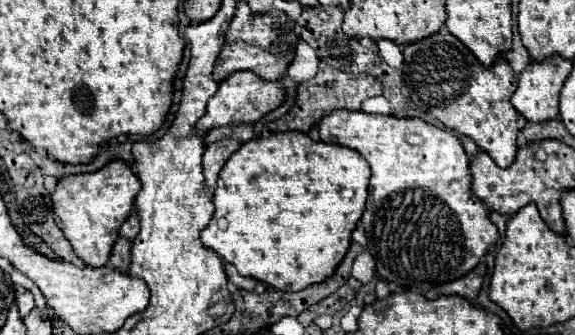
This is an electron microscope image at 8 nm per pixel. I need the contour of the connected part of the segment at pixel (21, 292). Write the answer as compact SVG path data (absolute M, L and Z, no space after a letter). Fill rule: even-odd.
M16 287L16 303L18 303L18 307L20 307L20 315L22 315L22 317L26 317L26 315L34 309L34 297L32 297L32 293L30 293L28 289L24 289L24 287Z

